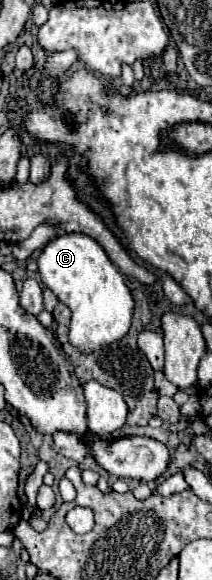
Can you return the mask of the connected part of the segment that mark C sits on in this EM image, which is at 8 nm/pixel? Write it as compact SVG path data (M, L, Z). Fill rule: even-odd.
M78 232L52 238L38 258L38 274L40 282L72 310L68 336L76 350L90 354L102 346L118 342L130 330L134 312L132 294L124 284L120 270L110 262L108 254L94 238Z

